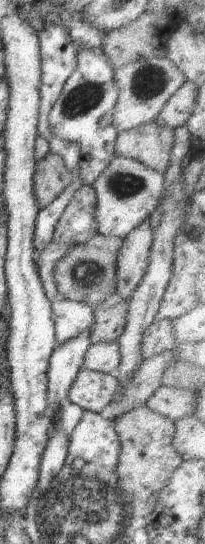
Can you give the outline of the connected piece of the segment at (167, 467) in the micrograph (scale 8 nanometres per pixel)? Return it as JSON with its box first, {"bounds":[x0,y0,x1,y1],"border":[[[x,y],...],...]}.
{"bounds":[114,404,183,523],"border":[[[146,404],[138,406],[117,417],[114,421],[115,432],[119,435],[121,452],[117,466],[118,484],[127,496],[131,520],[145,523],[147,515],[156,505],[159,493],[169,482],[169,476],[181,466],[183,458],[173,448],[175,434],[174,421],[153,412]]]}

